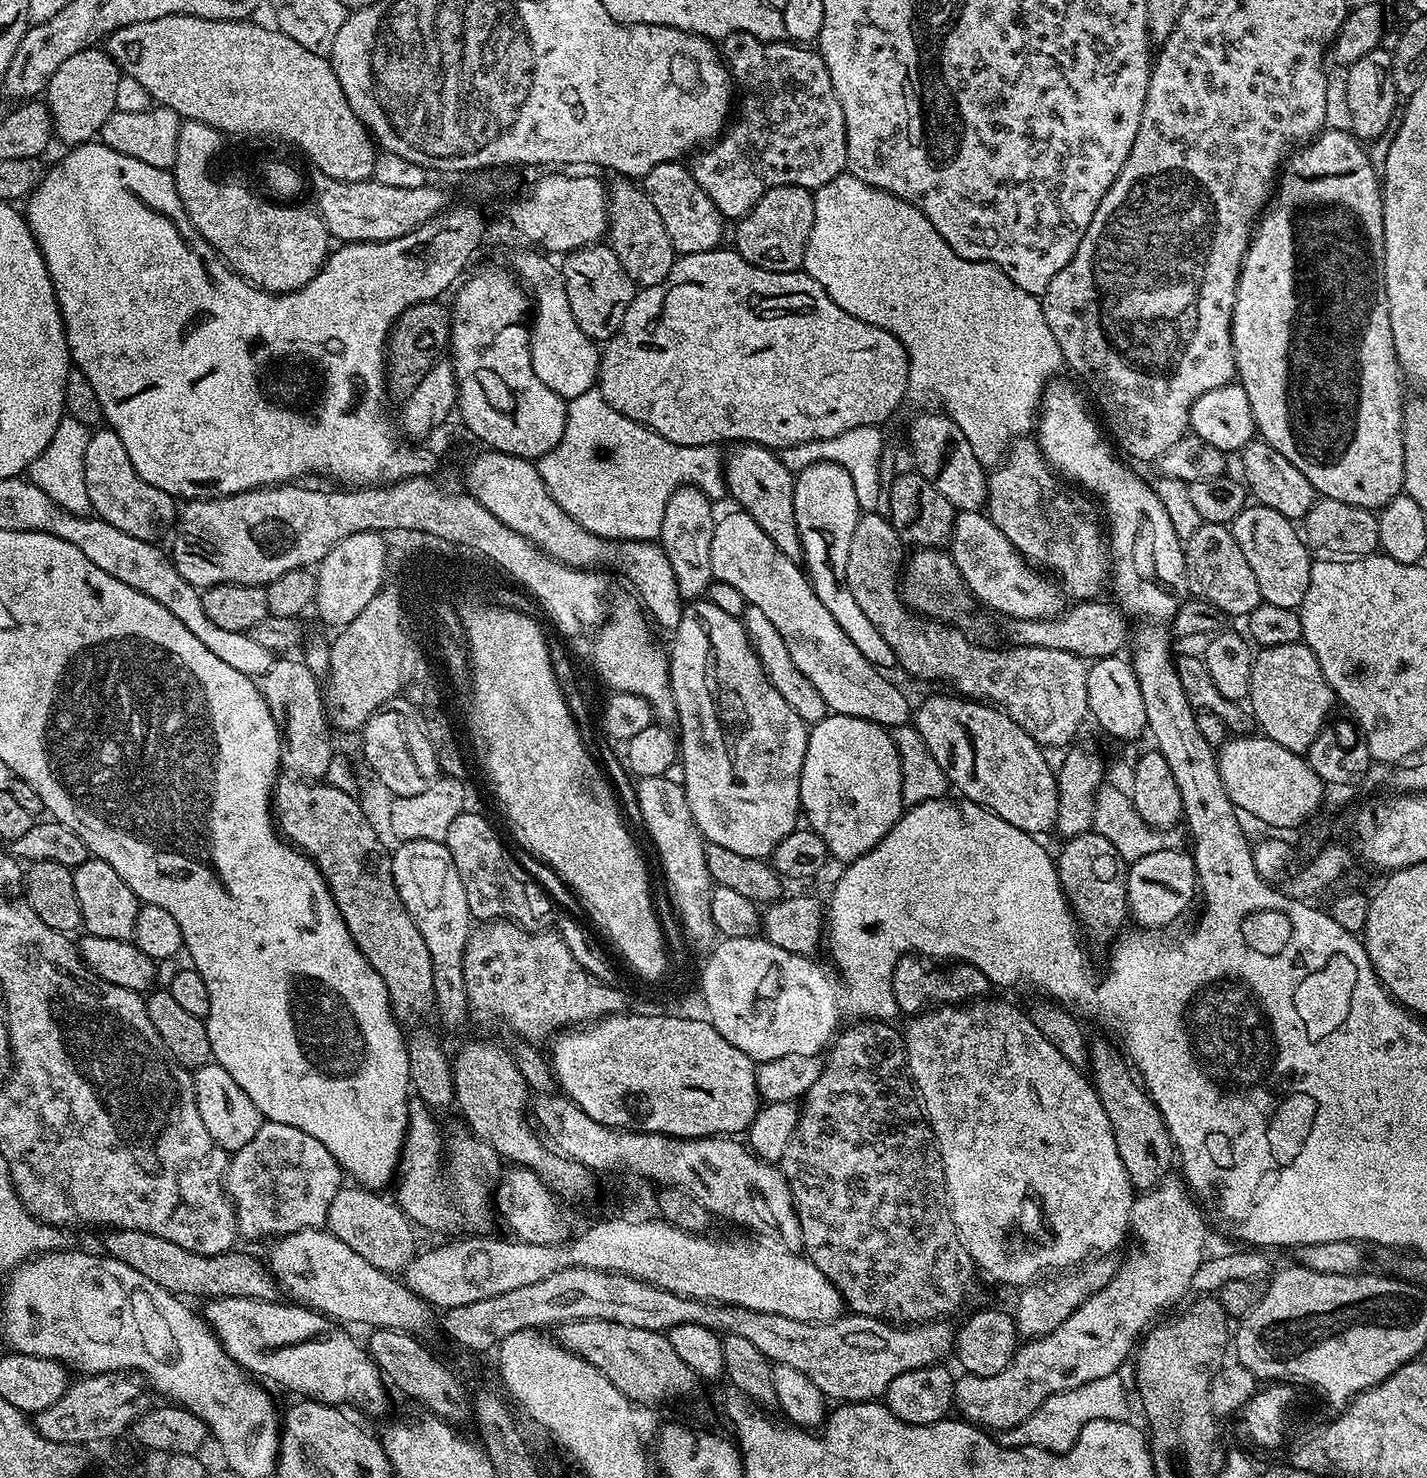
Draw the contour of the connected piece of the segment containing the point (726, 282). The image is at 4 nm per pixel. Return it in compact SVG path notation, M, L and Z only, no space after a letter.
M728 246L711 248L709 252L699 252L698 254L683 254L676 258L673 262L673 268L669 274L657 285L649 288L641 287L637 291L634 302L630 302L630 310L626 310L626 318L620 327L620 333L612 337L603 345L602 355L600 357L600 371L598 373L598 387L602 398L606 398L606 402L610 402L610 406L614 406L614 410L618 410L618 414L622 414L626 418L630 418L639 424L645 424L647 428L651 428L662 438L666 438L675 444L682 446L702 446L703 444L719 445L720 440L736 440L732 442L747 442L750 444L763 444L765 448L773 450L783 450L801 444L802 442L814 442L822 438L838 438L838 434L846 434L846 430L854 430L855 428L871 428L880 426L880 423L899 406L910 392L910 373L908 371L908 351L902 346L902 342L894 334L890 334L885 328L878 326L870 326L866 322L862 322L858 318L854 318L854 314L846 314L846 310L842 310L842 306L838 306L830 298L830 294L826 294L826 290L822 290L822 286L818 286L818 282L814 282L814 278L810 278L807 272L801 270L799 272L775 272L774 270L762 270L758 266L754 266L750 262L746 262L746 258L742 258L739 253Z

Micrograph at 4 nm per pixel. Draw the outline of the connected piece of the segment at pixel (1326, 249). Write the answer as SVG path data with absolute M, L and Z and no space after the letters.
M1330 128L1321 131L1320 135L1311 142L1297 147L1289 155L1278 177L1274 195L1252 233L1252 241L1248 243L1248 249L1244 255L1244 265L1240 268L1240 281L1236 287L1236 301L1234 302L1234 314L1232 315L1232 356L1236 360L1238 382L1246 390L1246 398L1250 398L1250 410L1254 414L1259 439L1270 445L1274 450L1278 450L1278 454L1282 454L1282 458L1290 458L1290 462L1294 462L1294 466L1298 466L1298 470L1302 470L1302 474L1306 474L1306 478L1315 486L1321 497L1329 496L1338 502L1350 502L1350 506L1362 506L1363 508L1379 510L1385 508L1395 496L1401 495L1404 486L1404 406L1406 403L1404 388L1400 385L1402 373L1394 350L1394 334L1390 330L1390 310L1388 309L1386 286L1384 285L1384 193L1381 177L1378 175L1377 168L1371 164L1365 145L1358 142L1351 131L1344 129L1343 132L1340 128Z

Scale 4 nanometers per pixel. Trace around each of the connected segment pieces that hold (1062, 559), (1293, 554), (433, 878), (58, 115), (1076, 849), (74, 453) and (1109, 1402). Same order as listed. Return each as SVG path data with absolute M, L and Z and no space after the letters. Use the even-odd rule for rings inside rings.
M1035 439L1015 440L1002 463L988 472L986 515L992 519L994 526L998 526L998 530L1002 530L1002 534L1006 534L1029 564L1055 577L1073 601L1094 600L1101 595L1103 588L1105 591L1110 580L1110 548L1105 533L1099 528L1100 520L1102 524L1101 509L1091 495L1073 486L1053 469L1044 459Z
M1252 502L1232 519L1230 527L1238 546L1242 546L1246 562L1250 562L1250 570L1254 570L1254 578L1258 578L1261 601L1299 609L1300 603L1306 598L1306 586L1310 586L1314 556L1297 525L1278 514L1278 510Z
M403 841L398 850L391 853L391 857L395 889L430 951L434 966L436 1015L448 1031L458 1032L470 1022L464 978L464 950L472 929L472 919L469 903L466 902L466 890L463 889L457 867L444 842Z
M100 46L87 48L66 58L66 62L54 70L46 89L46 103L52 115L55 139L68 144L64 146L95 141L106 118L110 118L110 114L116 111L114 97L121 75L119 66Z
M1091 830L1069 836L1063 841L1064 849L1055 857L1056 869L1060 874L1060 885L1083 935L1096 944L1111 945L1121 931L1120 923L1129 919L1128 870L1129 861L1118 854L1114 842L1102 838L1102 834ZM1117 931L1117 932L1116 932ZM1089 936L1089 937L1088 937Z
M65 415L58 422L58 430L54 430L54 438L50 438L50 446L30 465L27 479L34 486L38 486L62 510L75 516L87 516L92 512L90 493L86 490L86 470L84 469L84 455L86 442L90 435L89 425L78 422L78 418Z
M1119 1375L1098 1378L1046 1398L1046 1402L1042 1402L1030 1418L1018 1422L1018 1426L1003 1429L998 1436L999 1443L1006 1448L1034 1446L1045 1448L1047 1452L1069 1452L1076 1444L1078 1434L1082 1434L1082 1426L1086 1426L1086 1422L1129 1419L1128 1388L1120 1379Z

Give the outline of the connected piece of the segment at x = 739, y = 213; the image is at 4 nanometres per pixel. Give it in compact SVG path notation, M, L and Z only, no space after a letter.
M735 32L725 36L722 41L722 59L728 65L731 79L738 89L738 107L735 109L734 119L725 127L722 135L713 140L703 150L697 151L691 157L691 160L693 160L690 160L694 182L698 182L698 186L702 186L702 190L706 190L710 202L714 202L714 206L718 206L721 216L729 221L737 222L756 205L758 198L762 198L762 194L766 194L766 190L774 190L774 186L802 186L809 190L815 190L826 186L826 182L838 178L847 169L846 118L842 114L842 102L838 102L838 94L834 94L834 82L830 82L830 70L826 70L826 62L820 57L819 51L808 46L801 46L795 42L785 42L784 40L762 42L745 32Z

